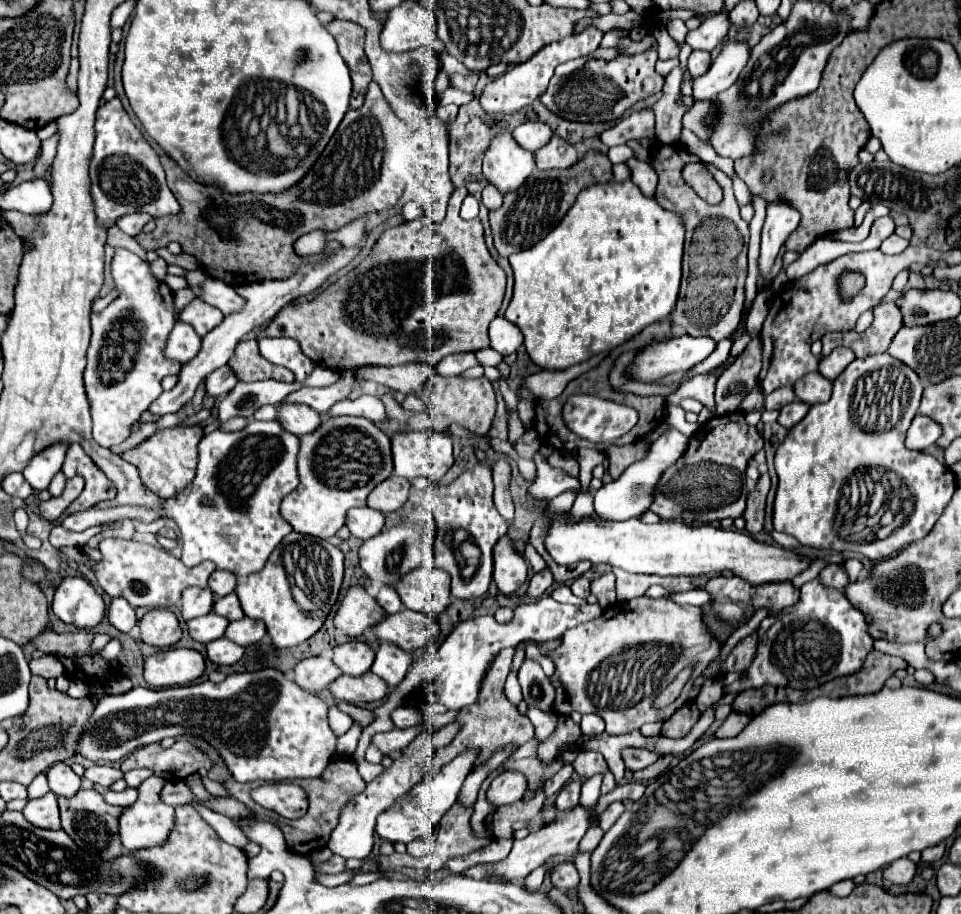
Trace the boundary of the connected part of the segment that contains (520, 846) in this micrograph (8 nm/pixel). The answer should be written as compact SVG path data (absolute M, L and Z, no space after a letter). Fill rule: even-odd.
M575 807L573 811L567 811L567 813L557 813L555 823L541 827L535 833L529 833L525 839L515 839L511 853L503 861L473 865L471 869L463 871L463 875L471 877L471 879L479 879L479 881L485 881L489 877L505 879L505 881L523 881L533 869L543 865L545 861L549 861L553 855L557 855L557 859L561 859L561 861L573 861L573 857L579 851L579 841L587 829L589 829L589 817L583 807Z

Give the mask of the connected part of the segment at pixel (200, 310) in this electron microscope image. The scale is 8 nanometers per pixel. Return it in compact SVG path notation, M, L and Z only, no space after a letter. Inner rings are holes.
M193 299L179 315L181 321L189 323L195 327L197 335L207 335L207 331L215 329L221 321L223 321L223 313L207 303L203 303L201 299Z

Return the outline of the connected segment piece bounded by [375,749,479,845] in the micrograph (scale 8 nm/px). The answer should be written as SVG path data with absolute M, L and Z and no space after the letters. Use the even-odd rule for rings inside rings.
M467 749L463 753L459 753L453 761L445 763L437 773L427 775L419 785L415 785L407 795L401 795L401 799L397 799L387 811L383 811L377 817L375 823L375 833L391 843L409 843L413 839L421 839L427 837L441 821L441 817L451 809L451 805L457 801L457 795L461 791L461 785L465 781L465 777L473 771L475 761L479 757L479 751Z

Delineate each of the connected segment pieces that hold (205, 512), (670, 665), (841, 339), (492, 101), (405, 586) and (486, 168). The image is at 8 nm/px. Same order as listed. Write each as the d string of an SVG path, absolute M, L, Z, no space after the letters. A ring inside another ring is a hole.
M249 421L243 431L235 433L213 431L199 443L199 463L193 483L177 497L165 499L159 509L131 505L109 509L91 507L87 511L67 515L61 525L69 531L85 531L93 525L121 519L141 523L173 519L181 533L181 561L187 567L195 567L201 561L213 561L219 569L245 577L261 571L279 541L293 531L279 515L279 505L281 499L299 485L297 451L299 439L283 431L279 421ZM201 497L209 497L215 505L203 505Z
M637 597L625 603L615 603L613 609L607 609L603 617L587 621L575 629L569 629L565 635L561 647L557 647L549 657L555 661L555 675L551 677L551 683L555 685L555 677L559 679L559 685L563 687L567 705L573 711L579 713L595 713L607 723L609 735L623 735L639 729L645 723L655 721L667 721L677 709L681 709L685 703L693 703L701 691L701 687L693 689L693 681L705 673L711 661L719 659L723 643L717 641L709 627L703 623L703 611L701 607L693 605L677 605L669 599L651 599L651 597ZM695 665L693 677L685 685L679 699L665 709L655 711L653 699L675 679L675 675L687 667Z
M881 303L873 311L875 319L869 329L863 333L827 333L821 337L823 341L823 355L831 353L835 347L843 345L849 347L855 357L867 357L873 353L885 353L895 337L895 333L903 327L901 311L893 303Z
M587 27L581 33L575 33L575 35L567 37L567 39L561 39L557 43L549 43L547 47L537 51L527 63L519 63L511 71L503 73L501 77L497 77L491 83L487 83L483 93L481 93L481 97L479 97L481 107L487 113L493 115L493 113L515 113L515 111L531 105L533 99L543 95L543 91L547 89L549 79L553 77L553 69L559 63L565 63L569 59L577 59L577 57L583 57L587 53L593 53L599 47L601 39L603 39L603 33L597 27Z
M417 567L407 573L397 585L403 605L411 611L439 615L449 605L451 577L439 567Z
M511 133L491 139L483 157L483 175L501 193L517 191L535 169L533 153L519 147Z

